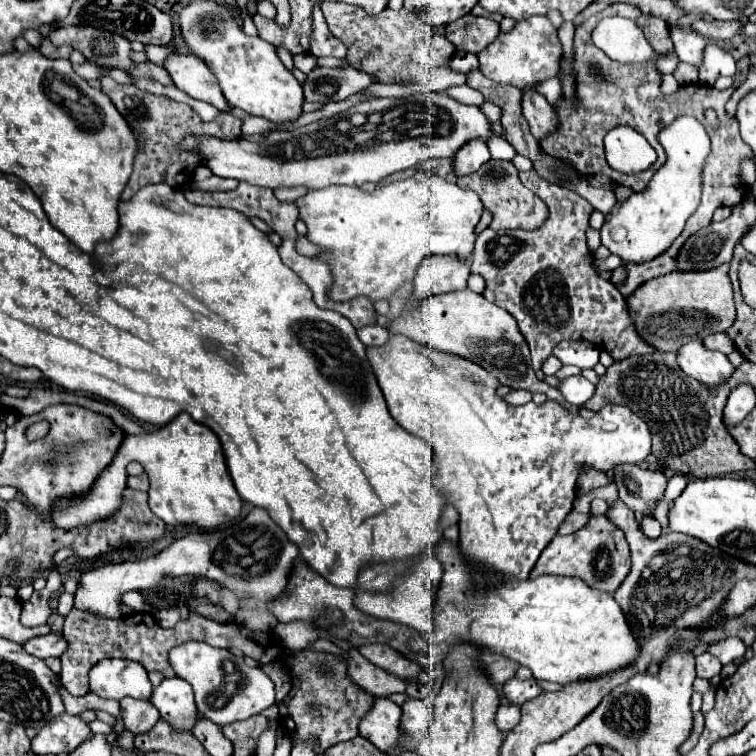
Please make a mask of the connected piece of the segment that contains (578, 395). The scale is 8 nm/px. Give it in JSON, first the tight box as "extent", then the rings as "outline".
{"extent":[560,375,596,407],"outline":[[[578,375],[578,377],[564,379],[560,385],[560,391],[568,403],[582,407],[594,395],[596,387],[590,381],[586,381],[582,375]]]}

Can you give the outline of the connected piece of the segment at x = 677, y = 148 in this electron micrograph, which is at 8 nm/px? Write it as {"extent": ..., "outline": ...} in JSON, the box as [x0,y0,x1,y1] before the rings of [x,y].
{"extent":[600,117,710,263],"outline":[[[678,117],[670,127],[658,135],[666,149],[668,161],[652,177],[643,191],[633,193],[627,200],[618,202],[605,217],[600,229],[601,243],[618,255],[622,263],[646,263],[662,255],[674,239],[684,231],[688,217],[696,211],[702,195],[702,163],[710,151],[710,139],[702,123],[694,117]]]}

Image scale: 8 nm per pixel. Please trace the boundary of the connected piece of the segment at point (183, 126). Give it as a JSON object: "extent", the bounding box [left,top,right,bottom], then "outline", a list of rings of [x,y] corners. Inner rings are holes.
{"extent":[100,75,242,201],"outline":[[[104,75],[100,77],[102,83],[102,91],[112,99],[112,103],[116,105],[116,109],[122,113],[122,117],[130,123],[130,127],[142,135],[142,151],[136,155],[134,161],[134,173],[128,181],[128,189],[124,189],[122,193],[122,201],[128,201],[140,187],[150,185],[150,183],[168,183],[172,187],[184,185],[194,169],[200,165],[200,157],[198,155],[190,155],[186,151],[180,151],[178,143],[182,141],[184,135],[212,135],[218,139],[238,139],[240,137],[240,125],[242,121],[230,113],[220,113],[212,123],[204,123],[198,113],[184,103],[176,103],[164,95],[152,95],[146,91],[140,91],[134,85],[120,85],[116,83],[112,77]]]}

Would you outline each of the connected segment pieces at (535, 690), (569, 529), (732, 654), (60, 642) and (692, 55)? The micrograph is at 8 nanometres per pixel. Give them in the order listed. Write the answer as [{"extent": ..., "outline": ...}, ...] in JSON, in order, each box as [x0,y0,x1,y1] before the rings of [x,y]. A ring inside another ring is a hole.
[{"extent":[502,677,546,705],"outline":[[[532,677],[532,679],[508,679],[506,683],[504,683],[504,687],[502,687],[502,693],[504,693],[504,697],[510,701],[510,703],[516,703],[516,705],[522,705],[522,703],[526,703],[526,701],[530,701],[530,699],[536,699],[538,695],[542,695],[542,693],[546,693],[540,685],[538,685],[538,681]]]},{"extent":[558,513,590,535],"outline":[[[570,513],[570,515],[564,519],[564,523],[560,525],[558,535],[570,535],[570,533],[576,533],[576,531],[578,531],[582,525],[586,525],[588,517],[590,517],[590,515],[582,515],[582,513]]]},{"extent":[708,637,744,665],"outline":[[[728,637],[724,641],[718,641],[718,643],[710,645],[708,651],[714,657],[718,657],[722,665],[728,665],[728,663],[732,663],[732,659],[736,659],[744,653],[744,643],[738,637]]]},{"extent":[24,633,68,659],"outline":[[[48,633],[42,637],[34,637],[30,641],[24,643],[24,649],[30,655],[36,655],[38,659],[48,659],[48,657],[62,657],[62,653],[66,651],[68,643],[64,639],[64,635],[60,633]]]},{"extent":[672,29,706,67],"outline":[[[674,29],[672,41],[674,41],[676,55],[680,57],[680,61],[690,63],[694,67],[700,67],[702,53],[706,47],[706,39],[702,35],[698,35],[694,31],[686,31],[686,29]]]}]

